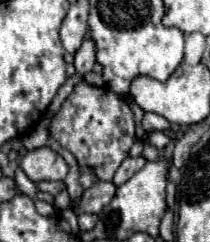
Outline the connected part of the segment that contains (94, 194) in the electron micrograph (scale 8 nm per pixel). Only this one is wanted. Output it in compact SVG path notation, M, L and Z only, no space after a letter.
M98 181L90 189L86 189L82 193L82 197L76 201L76 211L82 211L82 213L100 213L100 209L104 209L106 203L112 201L114 193L116 193L114 183Z

